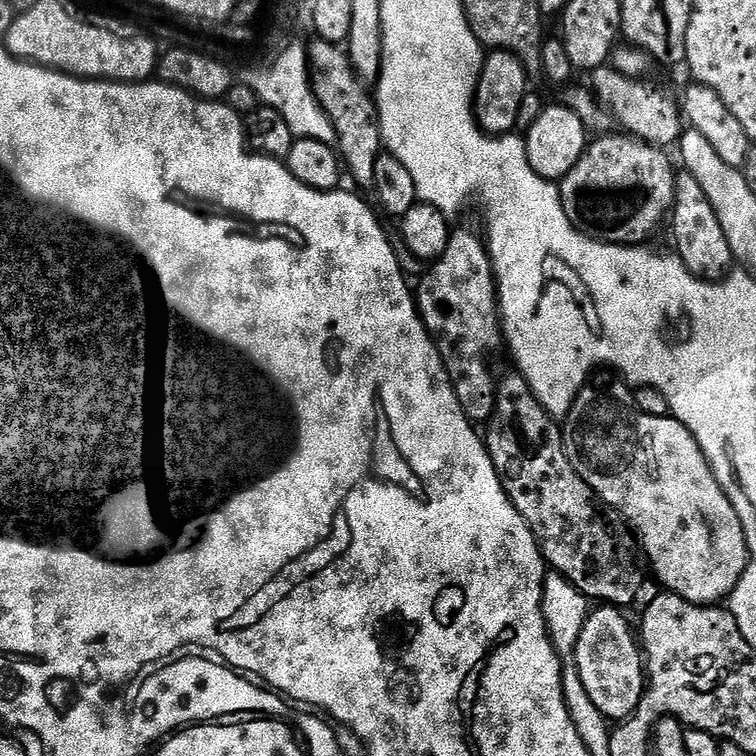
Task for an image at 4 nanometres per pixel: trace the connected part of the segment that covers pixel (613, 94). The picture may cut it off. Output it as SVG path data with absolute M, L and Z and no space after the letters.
M611 66L597 68L591 73L591 91L595 92L597 100L612 114L612 119L620 124L625 133L631 134L638 140L645 140L647 144L653 144L655 148L665 150L679 145L681 136L686 131L686 121L682 115L682 108L676 104L660 88L652 84L644 84L643 79L633 78L622 74Z

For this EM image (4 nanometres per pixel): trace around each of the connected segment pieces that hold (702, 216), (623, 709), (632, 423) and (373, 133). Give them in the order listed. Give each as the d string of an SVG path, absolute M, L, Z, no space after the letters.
M681 171L676 178L676 201L672 203L671 224L672 240L676 243L675 255L679 256L689 274L700 280L720 282L733 271L730 242L726 242L726 233L714 215L714 206L710 206L710 198L706 198L698 178L686 171Z
M614 606L593 609L579 635L575 651L579 677L599 712L609 721L629 719L640 705L646 687L646 669L643 653L635 635L624 618L625 613Z
M600 380L585 384L584 388L577 394L576 401L572 403L568 410L567 416L562 420L562 431L564 434L564 449L566 450L566 458L570 458L570 466L574 466L574 470L594 491L605 500L608 505L627 522L628 527L636 534L637 541L642 549L643 555L652 563L652 568L656 571L655 579L667 591L676 593L677 596L686 598L692 604L707 604L709 606L719 605L721 602L727 601L733 590L738 586L738 582L742 578L742 574L748 565L748 543L746 542L746 534L742 530L742 522L738 522L738 514L734 510L734 506L730 502L730 498L722 490L722 486L718 482L718 478L714 478L714 474L710 470L710 466L706 462L706 458L702 454L702 450L698 446L698 442L690 434L690 430L686 430L686 426L682 426L671 415L651 416L650 414L642 414L636 409L633 393L630 391L629 385L624 382L615 384L612 380Z
M319 38L307 45L308 76L312 80L312 89L330 118L336 131L335 147L340 153L343 167L352 175L355 187L375 189L374 166L382 151L380 138L380 115L376 109L373 93L369 91L360 75L354 70L352 60L341 45L331 44Z

